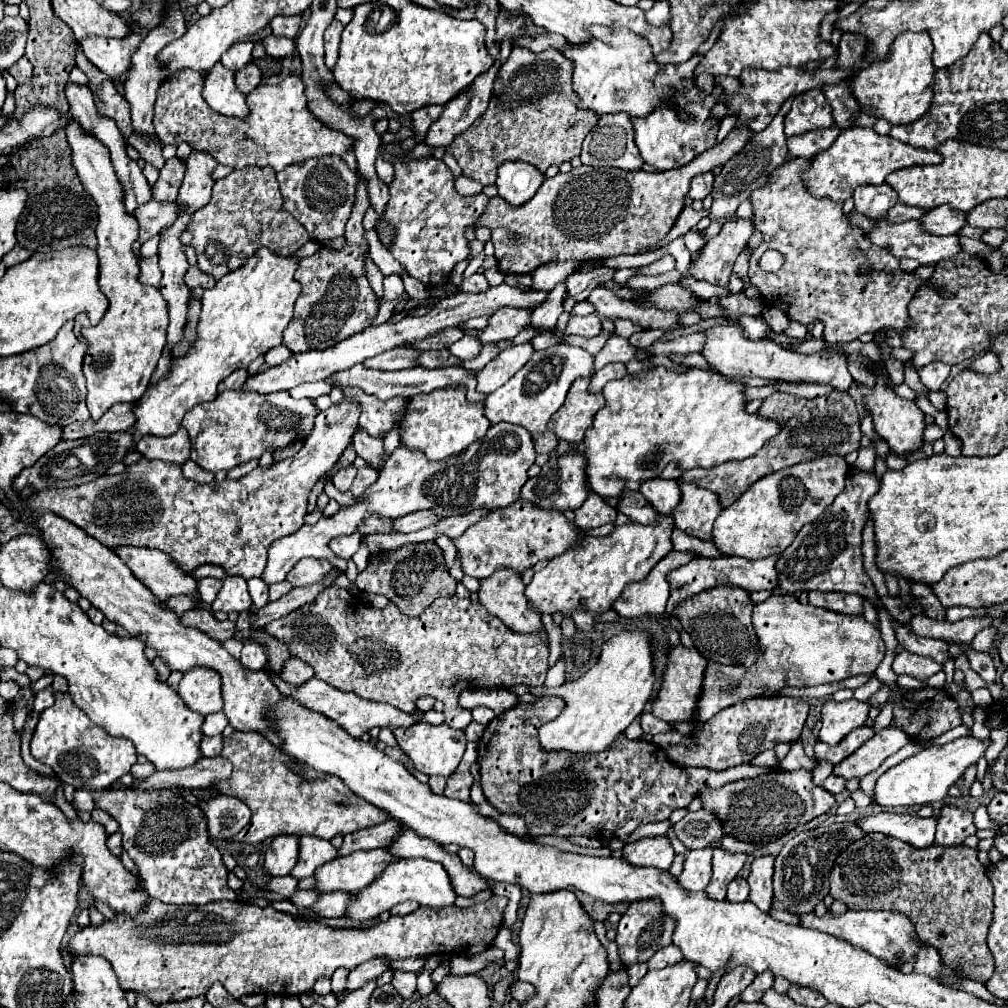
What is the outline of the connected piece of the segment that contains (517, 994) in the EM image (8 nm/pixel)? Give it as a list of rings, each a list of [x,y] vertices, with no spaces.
[[[515,981],[515,983],[511,985],[509,991],[511,991],[511,997],[513,997],[513,999],[517,999],[517,1001],[525,1001],[527,997],[533,995],[533,985],[523,983],[523,981]]]

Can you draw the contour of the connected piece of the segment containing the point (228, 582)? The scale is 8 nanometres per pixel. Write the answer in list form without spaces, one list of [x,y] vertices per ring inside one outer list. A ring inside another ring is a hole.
[[[225,577],[223,579],[223,587],[217,595],[217,599],[213,601],[211,609],[213,611],[247,611],[251,607],[251,597],[247,591],[247,583],[243,577]]]

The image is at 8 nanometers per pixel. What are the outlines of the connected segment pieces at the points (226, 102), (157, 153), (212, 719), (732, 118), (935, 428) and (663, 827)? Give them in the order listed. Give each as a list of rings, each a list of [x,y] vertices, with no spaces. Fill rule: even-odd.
[[[215,63],[215,67],[205,75],[203,99],[213,111],[221,115],[231,115],[239,119],[245,119],[249,115],[245,95],[239,93],[235,87],[233,71],[221,67],[221,63]]]
[[[133,133],[129,137],[129,145],[135,147],[139,151],[141,159],[147,161],[147,163],[151,163],[155,169],[161,169],[165,165],[165,159],[161,155],[161,145],[155,139],[151,139],[147,135],[135,135]]]
[[[219,711],[219,713],[213,713],[213,715],[207,715],[203,725],[201,725],[201,733],[203,735],[221,735],[221,731],[229,725],[229,721],[225,719],[225,713]]]
[[[729,115],[720,121],[720,128],[717,134],[717,143],[722,142],[734,129],[737,122],[737,115]]]
[[[936,424],[927,425],[923,432],[924,441],[934,442],[937,439],[942,439],[946,431],[946,429],[942,429]]]
[[[665,820],[657,823],[649,823],[646,825],[640,825],[630,836],[626,839],[625,844],[637,841],[644,837],[655,837],[666,835],[672,824],[669,820]]]

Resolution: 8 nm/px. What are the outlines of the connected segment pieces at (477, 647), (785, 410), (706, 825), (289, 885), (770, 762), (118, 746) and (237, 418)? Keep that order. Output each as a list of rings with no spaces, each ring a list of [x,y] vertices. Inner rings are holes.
[[[331,585],[313,603],[299,607],[297,611],[267,623],[263,631],[287,645],[291,655],[307,661],[315,669],[315,677],[325,683],[359,695],[361,699],[389,703],[405,713],[415,709],[415,701],[423,695],[431,695],[445,703],[445,725],[465,731],[473,721],[471,711],[459,705],[459,693],[465,689],[481,687],[511,687],[545,683],[549,647],[539,635],[517,635],[507,629],[499,619],[493,619],[477,599],[459,599],[457,595],[447,599],[435,599],[419,617],[405,617],[397,607],[387,605],[383,611],[367,607],[357,601],[347,589]]]
[[[833,391],[825,397],[805,399],[789,393],[775,393],[765,399],[763,407],[757,411],[759,415],[765,415],[769,419],[781,421],[783,429],[779,435],[769,439],[757,455],[751,455],[749,459],[743,459],[741,463],[723,463],[721,467],[711,467],[709,471],[695,467],[693,471],[685,471],[681,477],[687,483],[695,483],[699,487],[705,487],[713,491],[719,497],[721,507],[729,507],[739,495],[743,495],[755,481],[761,477],[775,473],[779,469],[817,459],[821,455],[847,455],[851,451],[859,449],[861,429],[859,429],[859,415],[853,397],[847,391]]]
[[[703,809],[695,813],[687,813],[677,825],[673,825],[673,829],[677,839],[687,849],[703,849],[709,847],[709,843],[723,837],[723,829],[717,817]]]
[[[285,875],[285,877],[273,877],[267,887],[267,891],[275,891],[283,897],[291,897],[295,891],[297,891],[297,879],[293,879],[291,875]]]
[[[769,749],[760,753],[753,761],[752,765],[759,765],[762,767],[774,767],[780,764],[780,760],[777,758],[774,749]]]
[[[55,693],[53,707],[45,709],[39,717],[31,739],[31,755],[53,767],[61,781],[77,789],[105,789],[137,763],[137,751],[129,739],[109,737],[101,727],[89,721],[89,717],[73,703],[69,693]]]
[[[241,387],[223,391],[215,401],[193,407],[185,415],[183,427],[189,433],[191,459],[205,471],[217,473],[221,469],[229,471],[249,459],[259,459],[265,449],[281,449],[295,439],[309,437],[315,415],[317,407],[313,399],[293,399],[287,391],[261,395]]]

